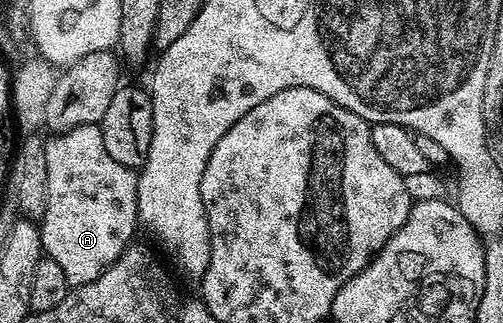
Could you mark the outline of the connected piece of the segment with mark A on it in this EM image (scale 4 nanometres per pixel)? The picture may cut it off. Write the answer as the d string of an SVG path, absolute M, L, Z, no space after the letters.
M99 124L77 126L68 132L52 135L45 143L45 171L49 173L49 202L39 224L39 237L46 259L57 262L65 273L68 285L79 288L93 282L136 239L139 224L137 210L136 169L121 166L105 150Z

